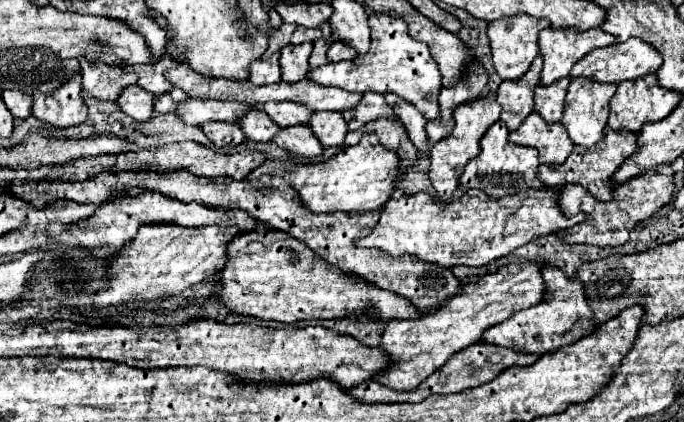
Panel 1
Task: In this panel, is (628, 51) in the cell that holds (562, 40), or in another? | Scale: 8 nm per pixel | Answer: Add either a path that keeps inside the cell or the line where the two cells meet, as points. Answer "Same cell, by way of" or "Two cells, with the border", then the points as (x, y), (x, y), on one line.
Two cells, with the border (569, 77), (574, 63), (577, 63), (584, 55), (590, 54), (590, 51), (594, 49), (607, 47), (617, 42)

